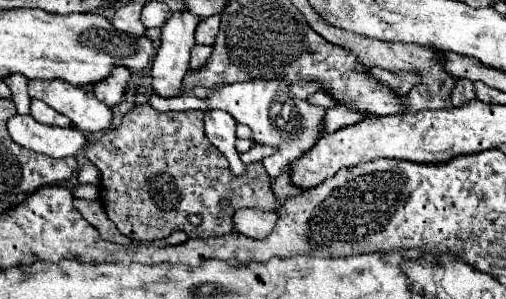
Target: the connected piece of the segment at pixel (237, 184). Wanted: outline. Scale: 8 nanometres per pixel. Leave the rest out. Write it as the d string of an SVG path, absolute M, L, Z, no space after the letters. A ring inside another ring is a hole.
M135 105L121 121L119 127L107 131L99 141L89 143L85 147L87 159L101 171L101 201L109 215L109 219L117 225L117 229L137 241L155 241L165 239L173 231L185 231L189 237L219 237L235 231L233 227L233 209L221 211L219 201L231 199L231 207L253 207L261 211L275 211L277 201L271 191L269 175L263 171L261 163L253 163L247 167L247 175L235 177L229 171L229 163L223 153L219 153L211 141L205 137L203 129L205 111L167 111L159 113L145 105ZM189 213L197 213L203 217L199 227L193 227L187 221Z

